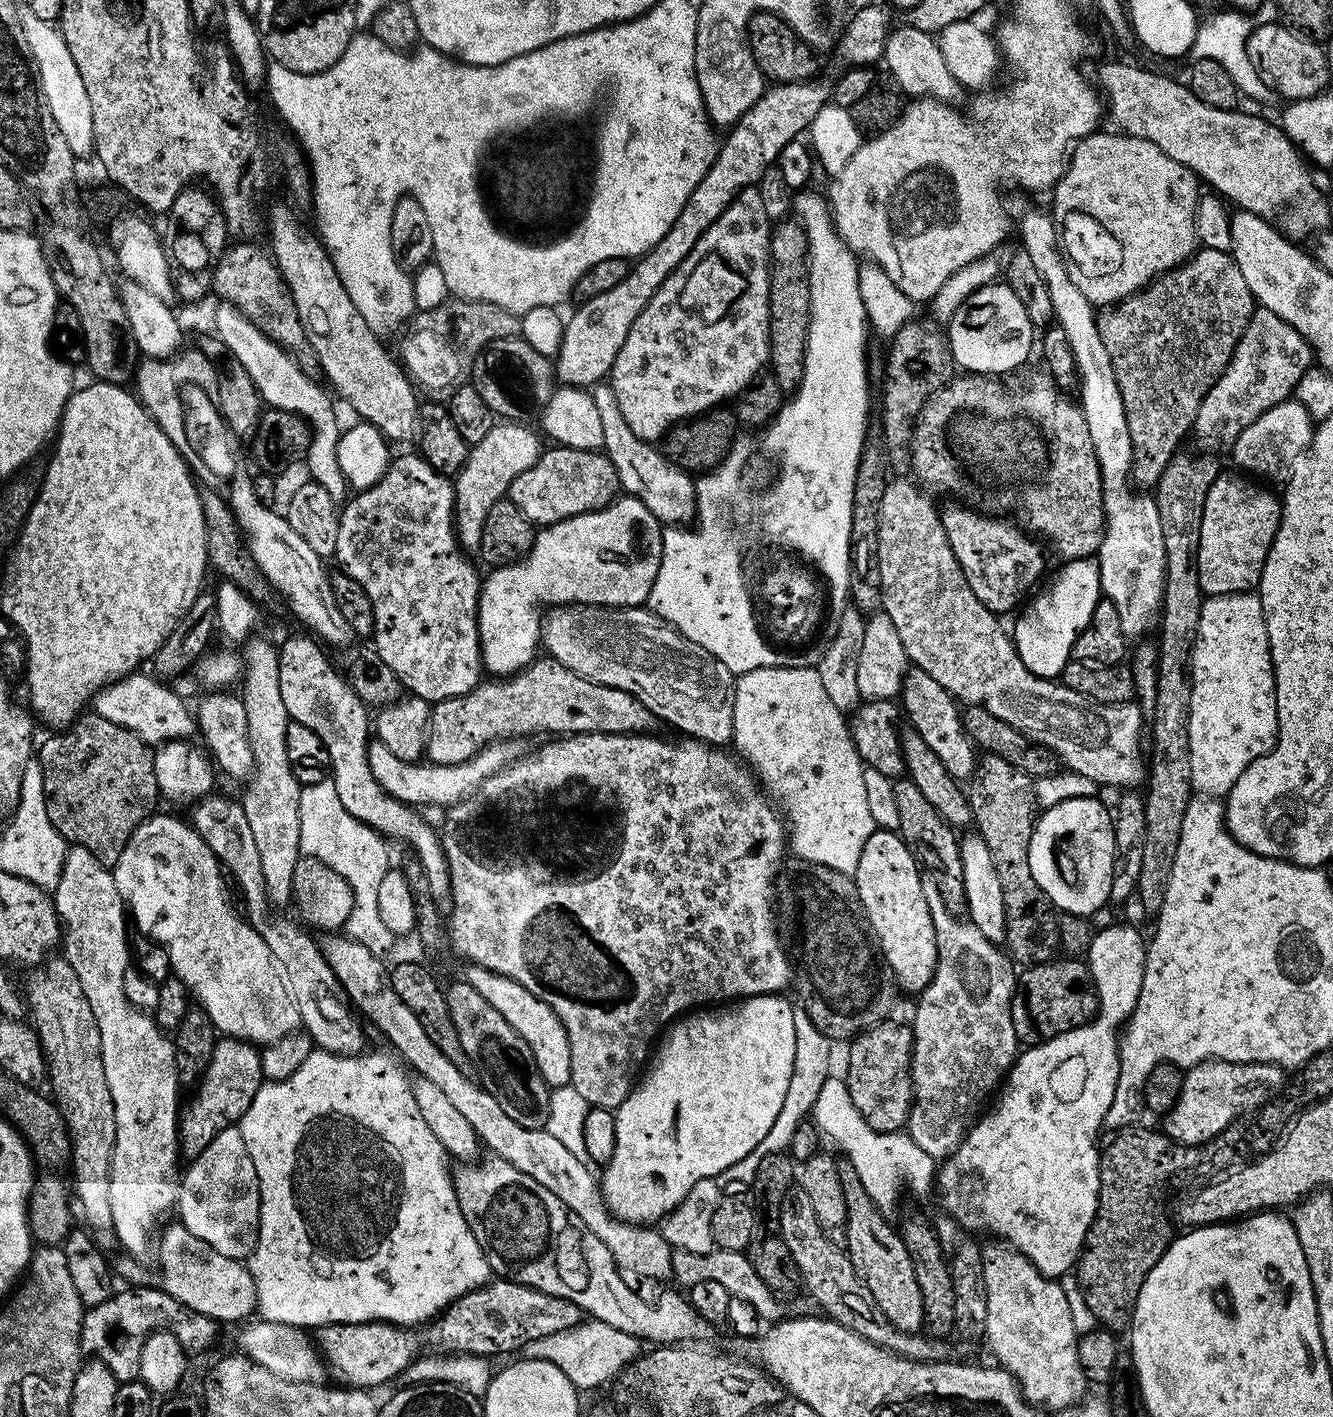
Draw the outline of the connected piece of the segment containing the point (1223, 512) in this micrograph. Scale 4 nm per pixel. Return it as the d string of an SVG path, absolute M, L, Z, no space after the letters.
M1244 474L1236 475L1240 476L1217 476L1210 486L1210 494L1206 494L1206 510L1202 510L1202 542L1198 542L1198 582L1205 597L1259 589L1266 554L1270 554L1270 546L1278 534L1281 505L1278 496L1276 500L1275 494L1267 492L1263 488L1265 485L1255 479Z

